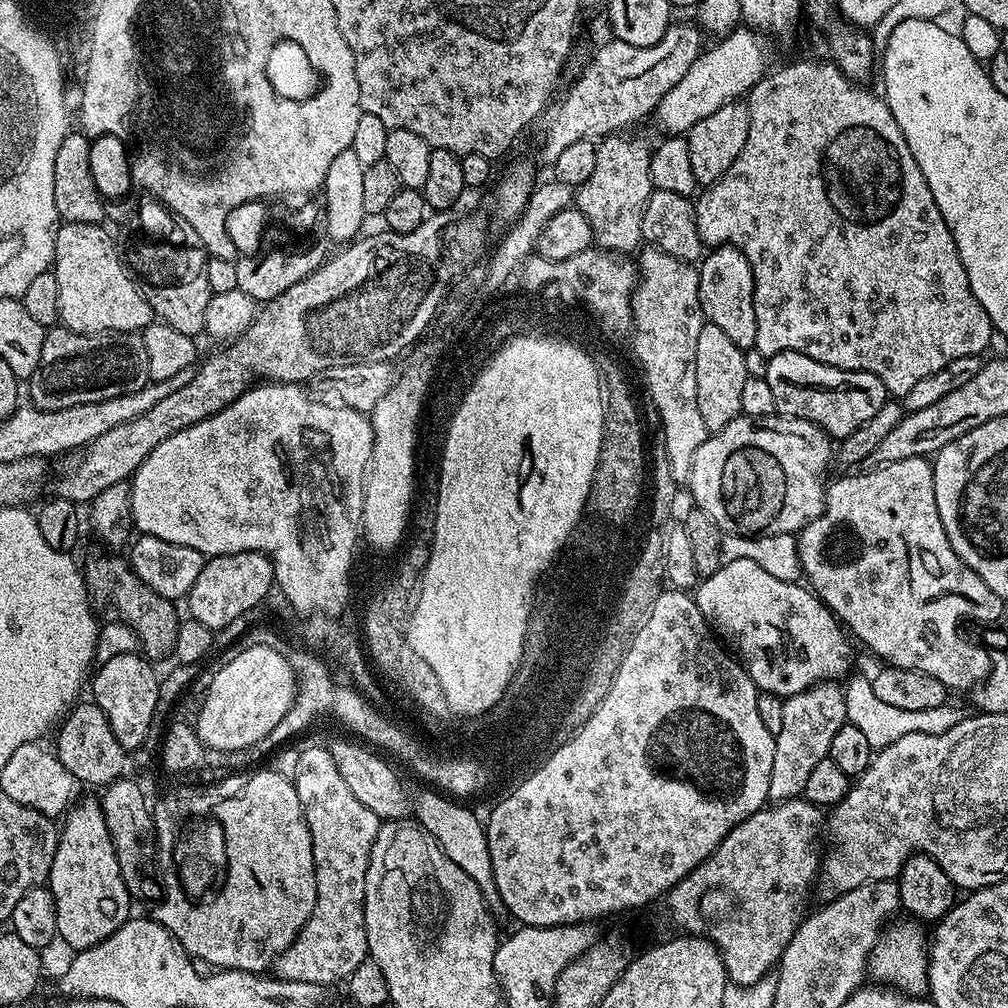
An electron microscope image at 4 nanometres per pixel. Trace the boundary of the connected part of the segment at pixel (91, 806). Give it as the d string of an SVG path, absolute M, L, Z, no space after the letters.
M99 799L79 800L69 807L63 817L58 832L60 841L46 881L56 903L57 937L65 940L72 950L92 948L130 919L130 897L118 870L118 854L114 854L114 842Z

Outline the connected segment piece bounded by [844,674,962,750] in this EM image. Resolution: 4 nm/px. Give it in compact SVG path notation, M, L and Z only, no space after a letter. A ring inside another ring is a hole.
M852 674L847 677L844 688L844 701L846 702L847 723L858 726L862 734L870 741L873 750L879 750L890 746L890 742L898 742L906 734L942 734L950 730L962 718L962 712L953 706L935 708L925 712L911 712L910 710L898 710L898 706L886 706L878 694L874 694L871 679L866 675L856 676ZM848 683L848 684L847 684Z

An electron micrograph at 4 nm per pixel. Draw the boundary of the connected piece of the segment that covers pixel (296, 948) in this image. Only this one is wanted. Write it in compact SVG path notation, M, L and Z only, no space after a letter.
M305 747L301 751L294 783L312 839L316 901L296 941L276 958L274 972L281 980L333 986L339 980L340 983L347 981L355 968L369 959L364 899L372 848L348 848L348 796L354 794L347 788L342 774L338 774L338 766L334 766L334 758L327 747Z

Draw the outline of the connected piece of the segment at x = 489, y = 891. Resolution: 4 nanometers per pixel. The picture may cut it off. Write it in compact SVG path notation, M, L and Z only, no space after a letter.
M428 790L432 792L420 792L411 797L410 808L414 813L415 823L421 828L425 828L429 834L438 842L438 846L446 854L446 858L450 858L450 862L454 862L462 870L466 870L466 874L470 874L470 878L474 878L474 882L482 890L484 899L489 905L496 906L500 904L500 896L496 893L496 884L494 883L494 874L492 873L492 863L490 862L490 850L488 849L488 833L486 824L483 819L480 820L467 808L467 803L461 802L456 798L449 798L447 795L441 794L436 790Z

